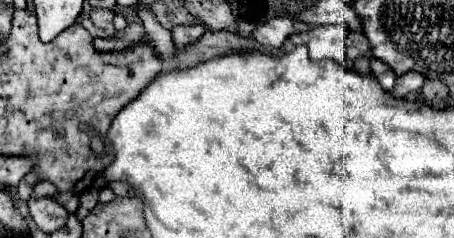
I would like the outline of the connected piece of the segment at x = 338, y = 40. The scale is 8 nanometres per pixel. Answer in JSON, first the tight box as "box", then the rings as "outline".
{"box":[290,26,346,64],"outline":[[[314,26],[308,32],[292,34],[290,40],[294,46],[304,44],[308,56],[314,61],[331,59],[343,64],[346,58],[346,26]]]}

